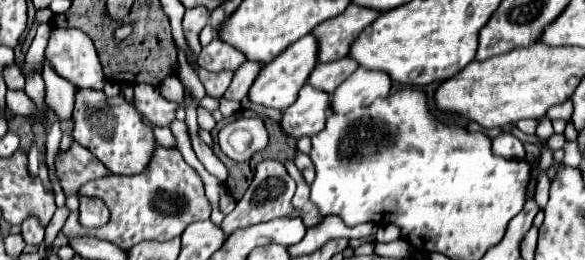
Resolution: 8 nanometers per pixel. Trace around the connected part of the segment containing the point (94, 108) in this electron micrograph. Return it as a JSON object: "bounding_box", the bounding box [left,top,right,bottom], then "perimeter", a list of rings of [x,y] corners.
{"bounding_box":[74,90,156,174],"perimeter":[[[78,90],[74,118],[74,140],[88,148],[112,174],[140,174],[148,166],[156,146],[154,134],[140,122],[136,108],[122,96],[108,98],[104,92]]]}

